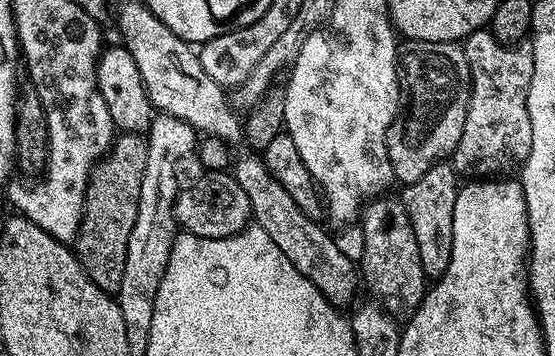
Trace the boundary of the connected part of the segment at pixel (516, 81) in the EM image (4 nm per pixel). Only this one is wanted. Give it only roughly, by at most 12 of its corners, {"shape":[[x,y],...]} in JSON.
{"shape":[[462,42],[472,94],[450,164],[496,179],[530,155],[528,43]]}

